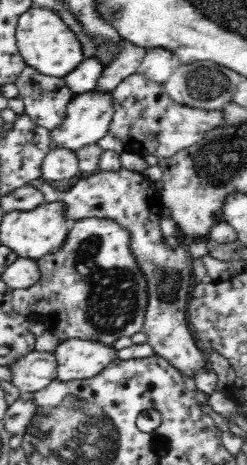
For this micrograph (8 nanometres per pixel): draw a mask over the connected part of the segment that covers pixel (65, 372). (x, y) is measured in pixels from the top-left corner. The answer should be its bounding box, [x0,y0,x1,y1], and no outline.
[52,338,116,382]

